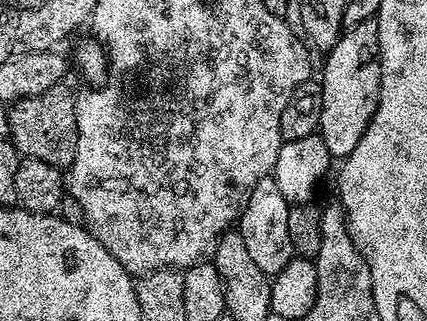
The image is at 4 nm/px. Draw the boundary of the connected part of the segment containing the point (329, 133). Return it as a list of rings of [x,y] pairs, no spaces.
[[[374,19],[346,28],[331,51],[326,52],[321,82],[321,121],[317,134],[325,141],[325,149],[339,161],[347,158],[357,141],[365,137],[365,129],[379,104],[381,93],[381,61],[379,38]]]

